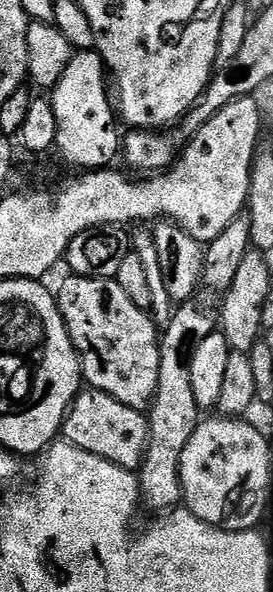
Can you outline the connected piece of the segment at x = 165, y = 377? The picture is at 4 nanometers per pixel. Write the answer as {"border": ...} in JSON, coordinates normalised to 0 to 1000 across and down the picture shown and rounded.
{"border":[[[689,508],[637,520],[612,552],[593,554],[582,574],[590,596],[590,623],[568,679],[546,689],[549,742],[538,765],[502,801],[516,843],[538,850],[568,867],[608,867],[659,855],[670,840],[663,819],[663,765],[678,765],[678,752],[692,752],[692,738],[736,713],[736,689],[707,671],[703,618],[707,601],[722,588],[795,557],[795,539],[744,519],[711,519],[711,510]]]}

